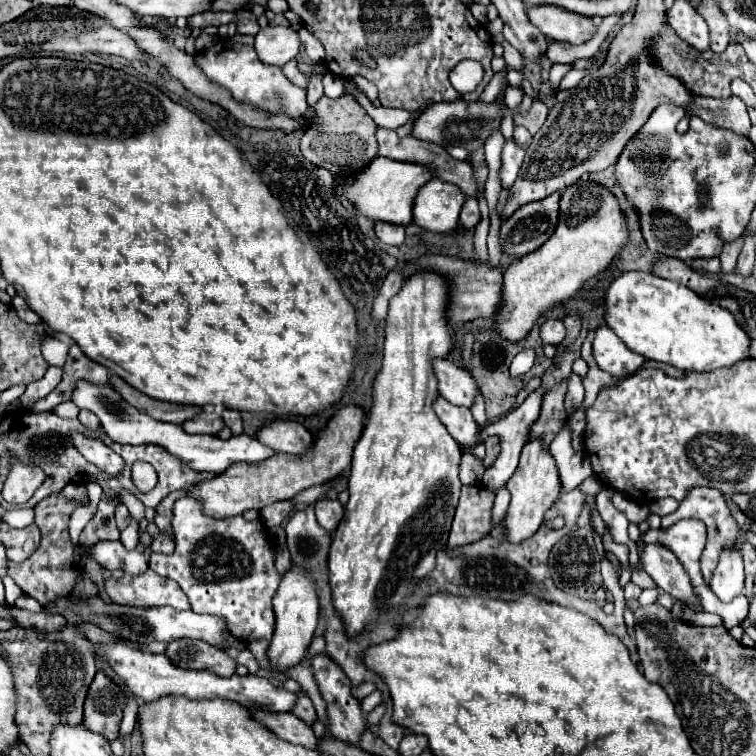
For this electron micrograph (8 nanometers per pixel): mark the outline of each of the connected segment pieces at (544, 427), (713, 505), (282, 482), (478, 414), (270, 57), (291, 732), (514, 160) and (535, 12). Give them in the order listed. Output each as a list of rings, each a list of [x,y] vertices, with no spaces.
[[[563,379],[559,385],[555,385],[543,399],[543,409],[541,409],[541,417],[533,423],[533,431],[529,441],[533,439],[541,439],[545,447],[549,447],[549,443],[553,441],[553,437],[557,435],[557,431],[561,429],[563,421],[565,421],[565,407],[563,407],[563,399],[567,393],[567,379]]]
[[[693,487],[689,489],[689,493],[685,495],[685,499],[681,501],[679,509],[667,517],[662,517],[661,527],[663,529],[669,529],[673,523],[677,523],[679,519],[687,519],[687,517],[693,517],[693,519],[701,519],[705,525],[707,525],[707,547],[701,555],[701,573],[703,577],[709,581],[715,567],[717,567],[717,555],[719,551],[725,547],[725,545],[733,545],[733,543],[739,543],[739,529],[731,517],[731,511],[723,499],[723,495],[717,491],[717,489],[711,489],[711,487]]]
[[[355,405],[343,407],[317,435],[317,443],[307,453],[303,455],[275,453],[273,457],[261,463],[237,463],[225,469],[225,473],[215,475],[209,481],[197,483],[197,487],[189,487],[187,497],[197,497],[201,501],[201,511],[215,519],[241,515],[247,509],[261,511],[265,505],[271,505],[275,501],[287,501],[295,497],[299,491],[331,481],[339,473],[343,473],[351,465],[351,453],[363,431],[363,425],[365,413],[361,407]]]
[[[479,391],[477,393],[477,397],[470,408],[471,413],[476,420],[477,424],[479,425],[480,429],[483,429],[487,425],[487,416],[485,411],[485,401],[482,393]]]
[[[269,25],[255,35],[255,51],[265,65],[283,67],[299,51],[299,35],[291,27]]]
[[[253,711],[253,715],[257,717],[257,721],[267,725],[267,729],[271,729],[279,739],[317,751],[319,739],[313,735],[313,729],[307,723],[303,723],[301,719],[297,719],[293,713]]]
[[[509,141],[503,145],[503,165],[501,165],[501,181],[503,181],[503,187],[511,187],[517,179],[517,173],[521,169],[521,163],[523,163],[523,157],[525,157],[525,149],[521,149],[515,141]]]
[[[537,5],[529,7],[527,15],[539,31],[553,41],[565,41],[571,45],[581,45],[593,39],[597,33],[597,27],[591,23],[591,19],[563,11],[561,7],[555,5]]]

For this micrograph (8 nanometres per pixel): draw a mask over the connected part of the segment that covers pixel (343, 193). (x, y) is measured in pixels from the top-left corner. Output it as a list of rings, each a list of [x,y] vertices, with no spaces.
[[[375,157],[371,165],[357,173],[355,177],[339,177],[337,179],[337,193],[341,201],[347,201],[353,205],[359,213],[371,217],[371,219],[381,219],[397,225],[409,225],[413,221],[413,199],[417,191],[433,179],[433,171],[429,167],[423,167],[419,163],[401,163],[393,159],[383,159]]]

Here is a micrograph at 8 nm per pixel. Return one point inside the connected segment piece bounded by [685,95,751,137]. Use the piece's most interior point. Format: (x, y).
(730, 113)

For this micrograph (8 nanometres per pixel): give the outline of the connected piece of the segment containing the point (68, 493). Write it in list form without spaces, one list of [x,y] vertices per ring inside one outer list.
[[[69,483],[63,487],[63,495],[67,499],[83,499],[83,497],[87,497],[87,489],[81,483]]]

